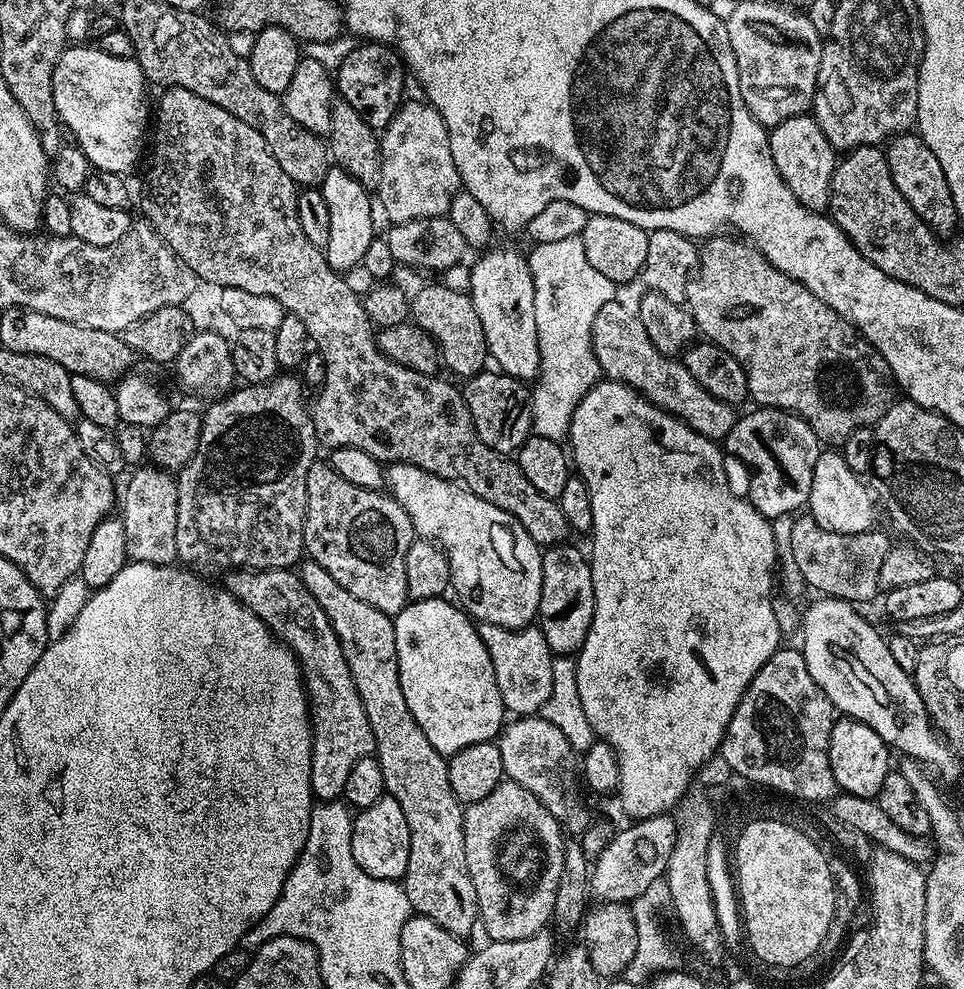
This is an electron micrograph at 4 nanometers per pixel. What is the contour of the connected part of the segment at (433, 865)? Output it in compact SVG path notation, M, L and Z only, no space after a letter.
M305 559L299 565L298 575L304 588L314 594L314 602L326 610L326 618L330 618L330 626L334 626L334 634L342 646L342 654L346 658L346 666L350 666L350 674L354 678L354 686L358 690L358 698L362 698L362 710L366 710L366 722L370 722L370 730L376 743L375 757L382 766L384 790L387 795L402 806L402 814L406 814L406 822L410 826L410 862L406 862L406 874L402 887L410 902L413 913L432 919L443 930L459 937L467 938L472 927L477 927L480 919L478 894L474 894L474 882L470 878L470 870L466 866L466 838L464 837L464 808L460 799L450 790L448 777L448 761L434 746L430 746L430 738L422 734L422 726L414 722L414 714L410 706L406 706L406 698L402 694L402 682L398 674L398 650L396 649L396 626L393 617L382 614L374 606L362 602L362 598L354 598L350 590L342 590L318 562Z

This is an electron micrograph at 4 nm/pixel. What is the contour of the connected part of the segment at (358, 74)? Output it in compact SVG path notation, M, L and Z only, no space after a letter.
M364 42L361 45L361 48L354 49L341 62L340 69L335 69L334 84L338 89L339 99L350 102L350 106L358 110L366 126L383 130L388 127L402 103L400 95L404 92L406 69L399 55L389 45L379 42Z

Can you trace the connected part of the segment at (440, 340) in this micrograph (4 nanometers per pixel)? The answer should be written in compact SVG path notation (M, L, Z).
M430 284L413 293L410 314L420 328L429 333L437 344L441 365L454 374L471 378L483 371L488 360L485 332L474 310L471 295L444 284Z

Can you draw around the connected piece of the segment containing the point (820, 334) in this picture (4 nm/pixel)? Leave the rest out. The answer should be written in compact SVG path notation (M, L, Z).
M754 246L748 252L748 266L732 266L732 278L698 278L693 275L688 282L686 307L692 313L699 335L705 341L722 346L730 354L734 354L734 358L738 358L742 370L746 370L749 397L753 401L756 399L757 405L765 408L784 409L797 414L813 428L814 434L825 445L840 446L852 431L875 425L876 421L882 418L882 414L886 414L886 410L894 402L892 371L886 358L882 358L880 351L870 341L865 340L847 320L842 319L834 310L830 310L830 306L823 304L806 286L802 286L802 282L790 278L785 272L775 268Z

